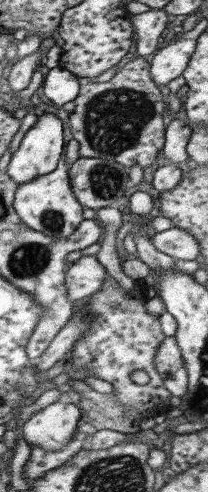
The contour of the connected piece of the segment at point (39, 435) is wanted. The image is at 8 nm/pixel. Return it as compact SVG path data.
M56 401L33 414L23 424L23 438L29 445L37 444L55 452L73 440L82 421L81 409L77 404Z

